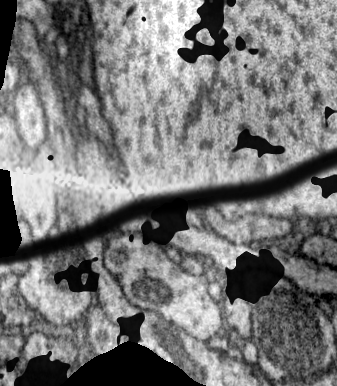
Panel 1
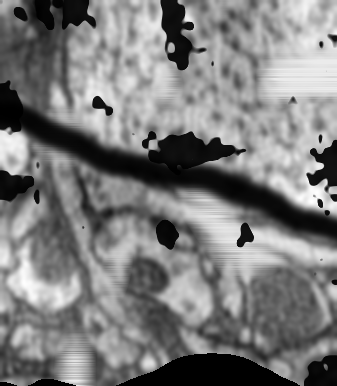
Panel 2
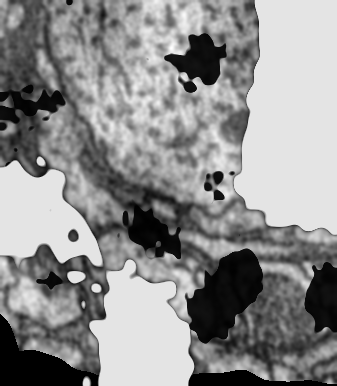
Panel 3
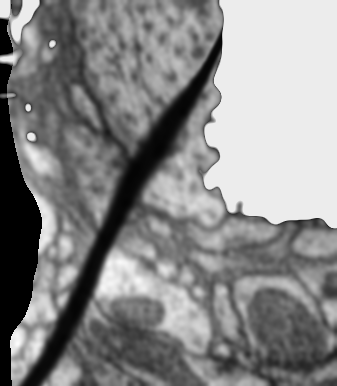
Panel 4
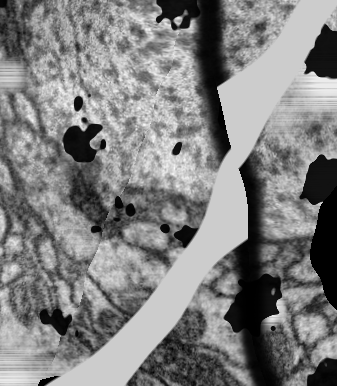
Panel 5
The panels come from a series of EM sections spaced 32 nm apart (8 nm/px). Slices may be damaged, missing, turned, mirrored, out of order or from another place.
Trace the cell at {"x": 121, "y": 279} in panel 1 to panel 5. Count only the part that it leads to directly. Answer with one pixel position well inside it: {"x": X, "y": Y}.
{"x": 139, "y": 283}

